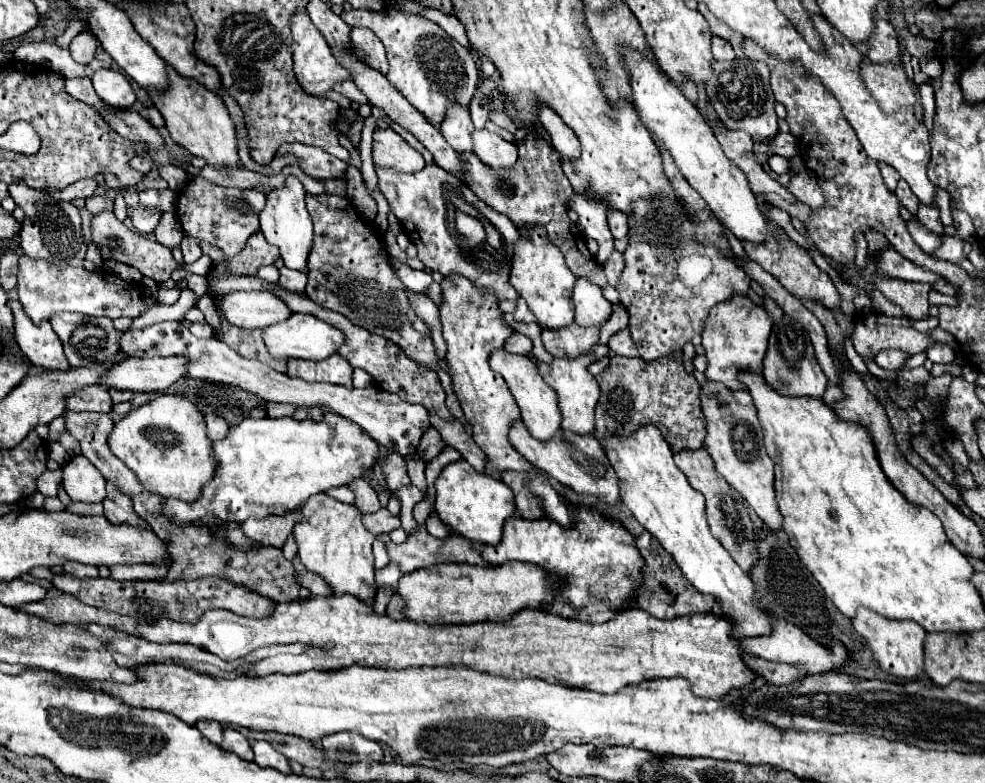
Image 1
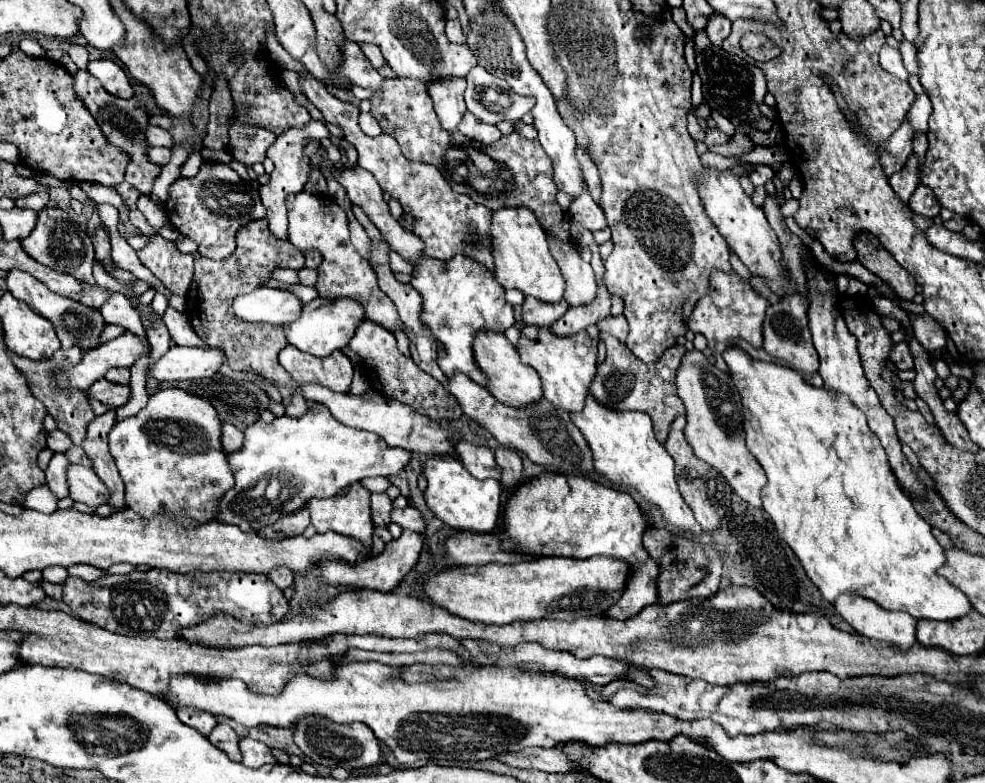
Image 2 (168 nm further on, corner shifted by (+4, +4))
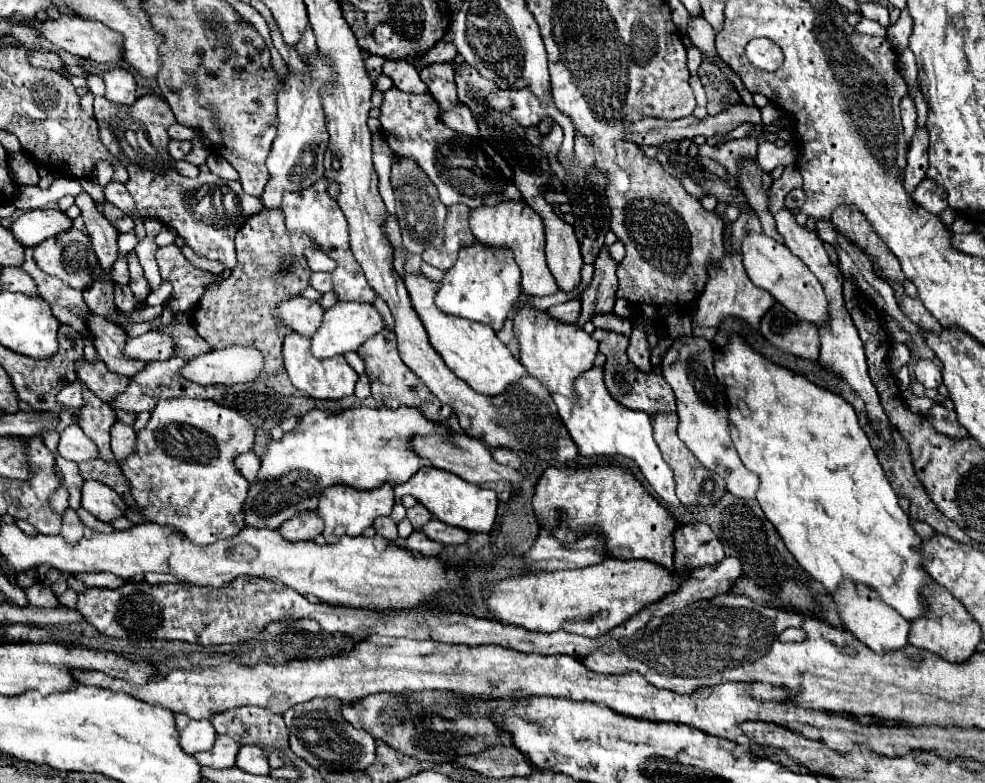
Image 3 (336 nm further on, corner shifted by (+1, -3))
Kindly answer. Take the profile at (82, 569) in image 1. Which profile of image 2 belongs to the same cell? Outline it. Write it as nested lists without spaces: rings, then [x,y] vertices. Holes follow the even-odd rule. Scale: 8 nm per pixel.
[[[72,565],[72,567],[68,567],[68,575],[80,577],[84,581],[96,581],[96,579],[104,577],[106,571],[96,569],[96,567],[88,567],[88,565]]]

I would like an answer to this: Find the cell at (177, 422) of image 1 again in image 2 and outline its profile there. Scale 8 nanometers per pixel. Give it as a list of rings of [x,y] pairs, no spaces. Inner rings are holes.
[[[166,387],[154,393],[148,405],[138,415],[118,421],[108,435],[110,453],[126,483],[126,505],[142,519],[160,515],[182,523],[182,527],[198,527],[200,523],[214,521],[220,511],[218,501],[228,489],[232,489],[234,483],[234,475],[230,471],[226,451],[222,449],[220,435],[222,421],[216,415],[216,409],[206,399],[178,387]]]

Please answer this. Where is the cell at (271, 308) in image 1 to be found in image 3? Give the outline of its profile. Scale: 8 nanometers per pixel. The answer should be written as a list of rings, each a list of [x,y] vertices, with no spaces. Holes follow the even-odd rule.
[[[295,296],[279,302],[279,306],[275,308],[275,318],[281,324],[295,330],[297,334],[311,338],[311,334],[315,334],[315,330],[319,328],[319,322],[323,318],[323,308],[313,300]]]

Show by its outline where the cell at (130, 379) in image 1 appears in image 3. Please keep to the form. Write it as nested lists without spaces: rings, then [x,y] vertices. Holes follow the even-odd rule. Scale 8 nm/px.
[[[229,346],[223,350],[211,350],[207,354],[187,360],[179,370],[183,378],[195,384],[247,384],[259,376],[263,368],[263,356],[255,348]]]

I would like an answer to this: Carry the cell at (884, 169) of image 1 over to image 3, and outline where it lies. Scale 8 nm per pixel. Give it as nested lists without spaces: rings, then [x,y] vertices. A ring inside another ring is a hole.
[[[907,94],[907,98],[903,98],[903,102],[901,102],[901,118],[903,118],[905,138],[907,138],[907,142],[911,144],[911,138],[913,138],[913,134],[915,134],[917,126],[915,126],[915,104],[913,104],[913,100],[911,100],[909,94]]]

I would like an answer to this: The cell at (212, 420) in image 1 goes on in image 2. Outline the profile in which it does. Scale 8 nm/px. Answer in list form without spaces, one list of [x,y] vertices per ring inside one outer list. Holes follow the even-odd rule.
[[[224,423],[224,431],[222,431],[222,447],[226,453],[238,451],[240,445],[244,443],[244,433],[240,429],[236,429],[234,425]]]

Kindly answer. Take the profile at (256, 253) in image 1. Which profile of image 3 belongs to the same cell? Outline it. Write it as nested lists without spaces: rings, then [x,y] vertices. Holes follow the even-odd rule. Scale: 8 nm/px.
[[[265,210],[257,218],[249,218],[245,226],[235,236],[237,266],[221,282],[213,282],[205,288],[205,294],[193,308],[193,326],[197,334],[211,346],[221,348],[221,344],[241,344],[257,348],[263,358],[263,374],[255,382],[269,382],[277,372],[283,370],[281,346],[283,338],[291,334],[291,328],[281,326],[273,318],[275,306],[283,298],[299,296],[303,288],[309,286],[309,266],[303,256],[303,248],[313,244],[311,240],[291,234],[285,228],[281,210]]]

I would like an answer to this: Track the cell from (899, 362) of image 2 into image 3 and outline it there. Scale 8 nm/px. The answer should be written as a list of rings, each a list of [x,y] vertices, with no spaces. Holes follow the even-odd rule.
[[[919,360],[913,374],[925,388],[937,388],[941,384],[941,372],[931,360]]]

